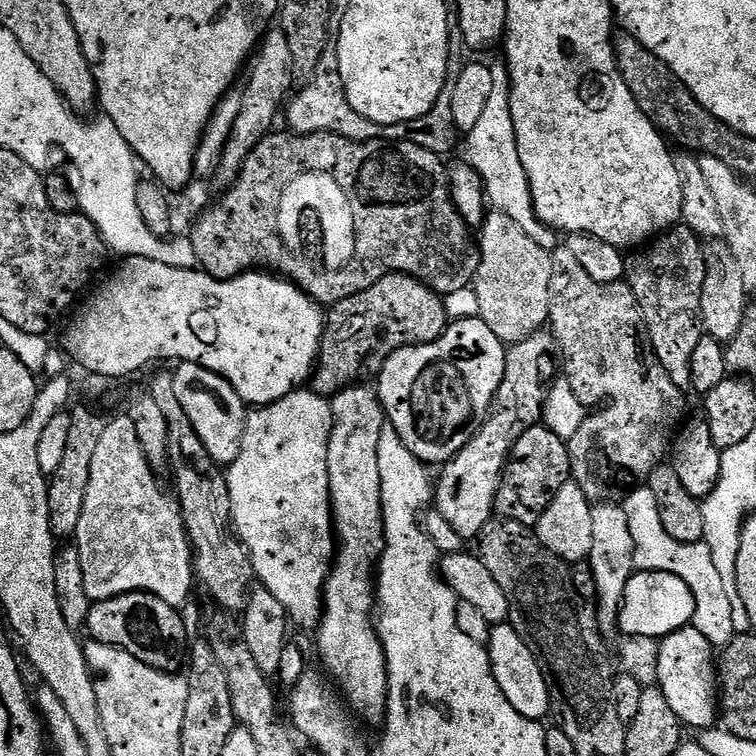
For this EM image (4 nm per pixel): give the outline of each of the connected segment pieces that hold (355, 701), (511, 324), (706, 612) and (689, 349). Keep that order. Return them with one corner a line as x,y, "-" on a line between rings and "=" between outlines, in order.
368,386
344,388
331,397
330,403
332,446
328,449
328,473
337,545
332,572
324,587
316,644
324,659
323,671
334,681
349,709
365,725
380,726
388,715
388,659
374,627
374,609
378,565
385,545
384,482
378,470
378,442
386,417
379,395
=
495,210
489,211
484,217
482,227
478,232
478,243
480,246
480,265
478,266
478,274
474,281
474,289
476,288
476,308
479,319
486,322
486,326
490,326
490,330
494,330
494,334
498,334
498,338
505,346
511,346
522,342
526,338
530,338
533,334
541,331
548,324
548,315
550,314
550,282
552,281
552,253
547,252
542,246
538,246
538,242
534,242
534,238
530,238
530,234
526,234
526,230
522,230
522,226
510,218
504,212
497,212
=
647,486
637,487
627,496
629,498
628,500
625,499
623,505
630,520
630,535
634,537
636,571
669,572
678,578
682,578
682,582
686,582
686,586
690,586
690,590
696,599
694,627
702,634
706,634
706,638
713,646
728,645
732,641
732,637
737,635
734,630
734,610
730,606
730,598
726,595
726,582
722,582
722,574
718,574
718,569
714,566
714,557
711,556
708,545
703,542
698,544
683,544
674,538
670,538
666,526
662,526
662,518
658,512
658,502
655,501
654,492
647,488
=
673,226
667,232
655,237
647,246
641,247
636,256
627,261
626,283
632,287
632,293
638,298
638,306
644,315
644,326
650,347
656,357
670,374
670,382
681,390
692,388
691,358
694,357
695,347
702,335
702,319
700,307
702,306
702,288
706,282
705,245
701,237
697,236
687,226

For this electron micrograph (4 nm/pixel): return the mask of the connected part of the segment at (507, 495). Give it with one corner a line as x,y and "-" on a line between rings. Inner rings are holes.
543,423
536,424
530,430
526,430
526,434
522,434
522,438
518,438
514,450
508,456
508,463
504,466
504,477
500,479
496,495
495,515
505,520
534,526
540,521
542,514
546,514
550,502
554,502
558,490
562,490
562,486
569,484
571,480
572,463
570,462
568,441
559,437
558,434
552,433

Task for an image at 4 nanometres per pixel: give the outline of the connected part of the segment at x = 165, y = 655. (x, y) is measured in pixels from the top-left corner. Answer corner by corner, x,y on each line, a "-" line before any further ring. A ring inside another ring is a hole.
127,592
114,598
95,601
88,615
86,631
92,635
89,637
93,641
126,650
159,672
179,673
180,663
183,660
185,663
190,652
190,631
181,613
149,592

